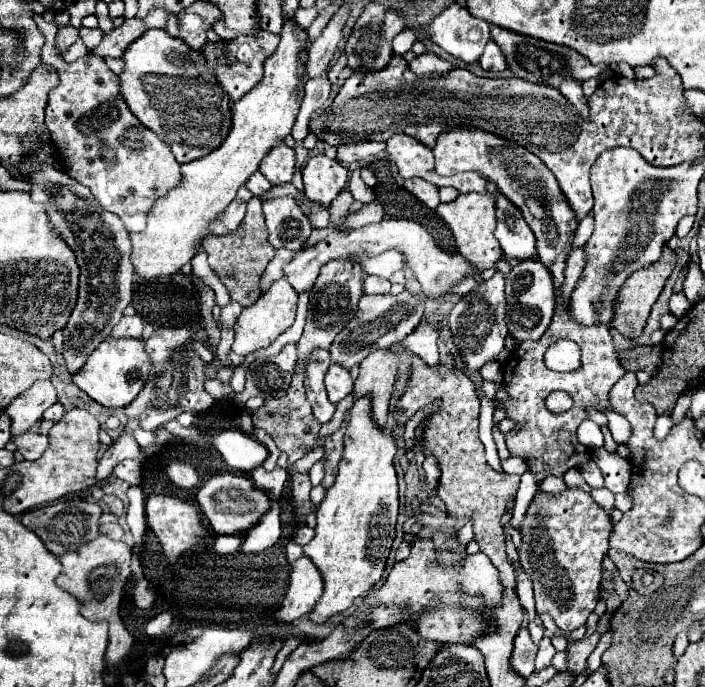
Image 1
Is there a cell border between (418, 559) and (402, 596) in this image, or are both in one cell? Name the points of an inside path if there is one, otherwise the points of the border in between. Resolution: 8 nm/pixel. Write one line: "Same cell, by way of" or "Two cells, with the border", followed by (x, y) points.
Same cell, by way of (408, 577)

